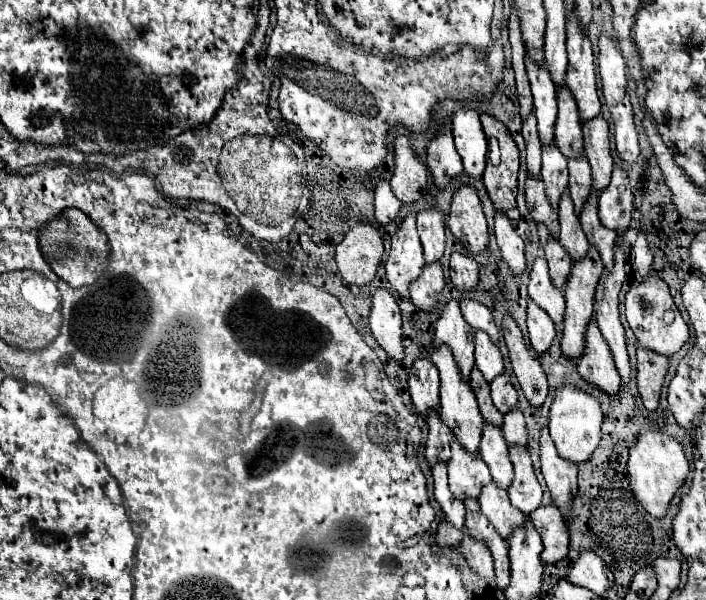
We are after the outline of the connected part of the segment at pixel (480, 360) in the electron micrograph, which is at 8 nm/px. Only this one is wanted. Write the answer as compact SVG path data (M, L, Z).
M484 330L476 332L476 354L474 356L476 356L478 370L484 374L488 382L492 382L504 370L500 348L488 338L488 334L484 334Z

